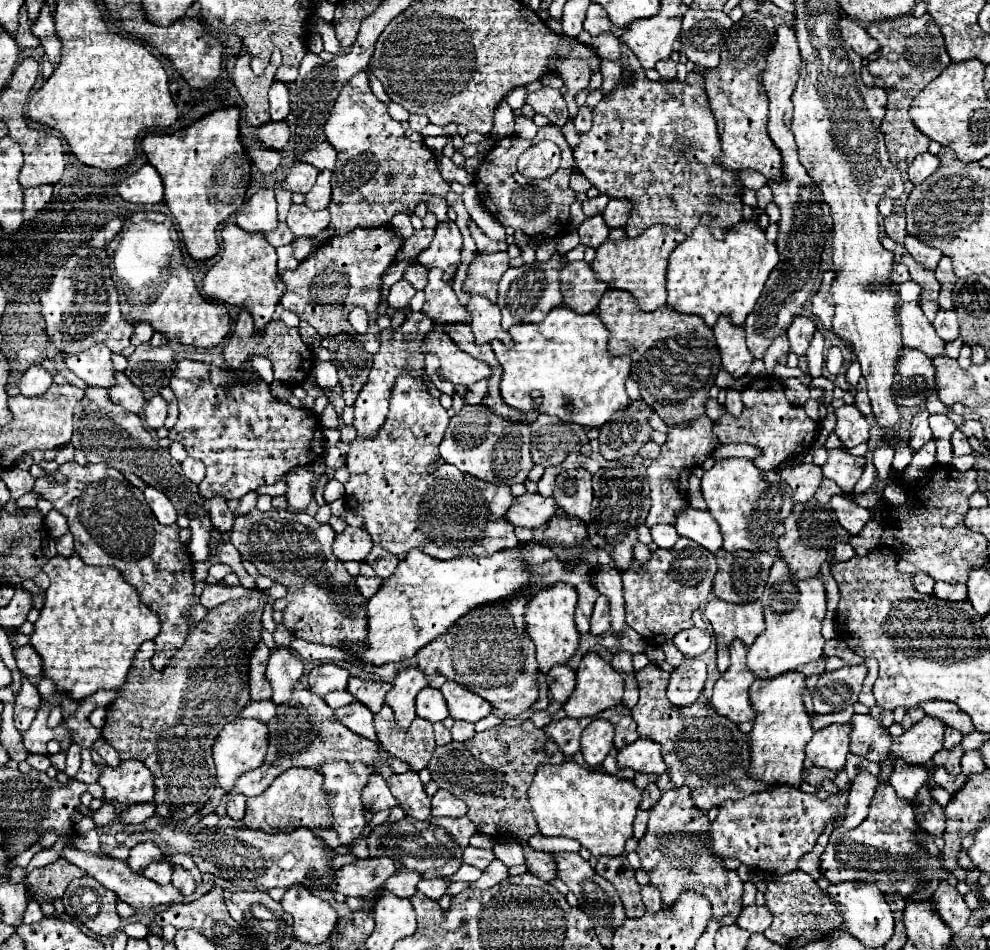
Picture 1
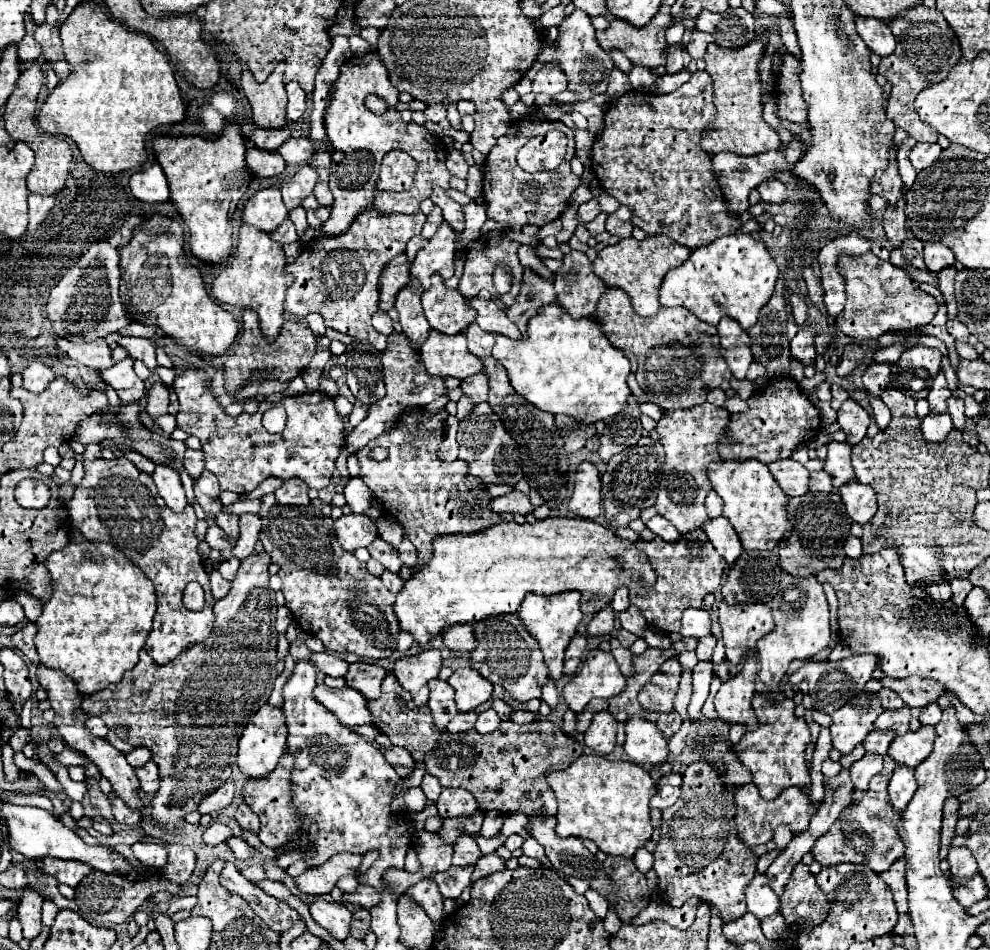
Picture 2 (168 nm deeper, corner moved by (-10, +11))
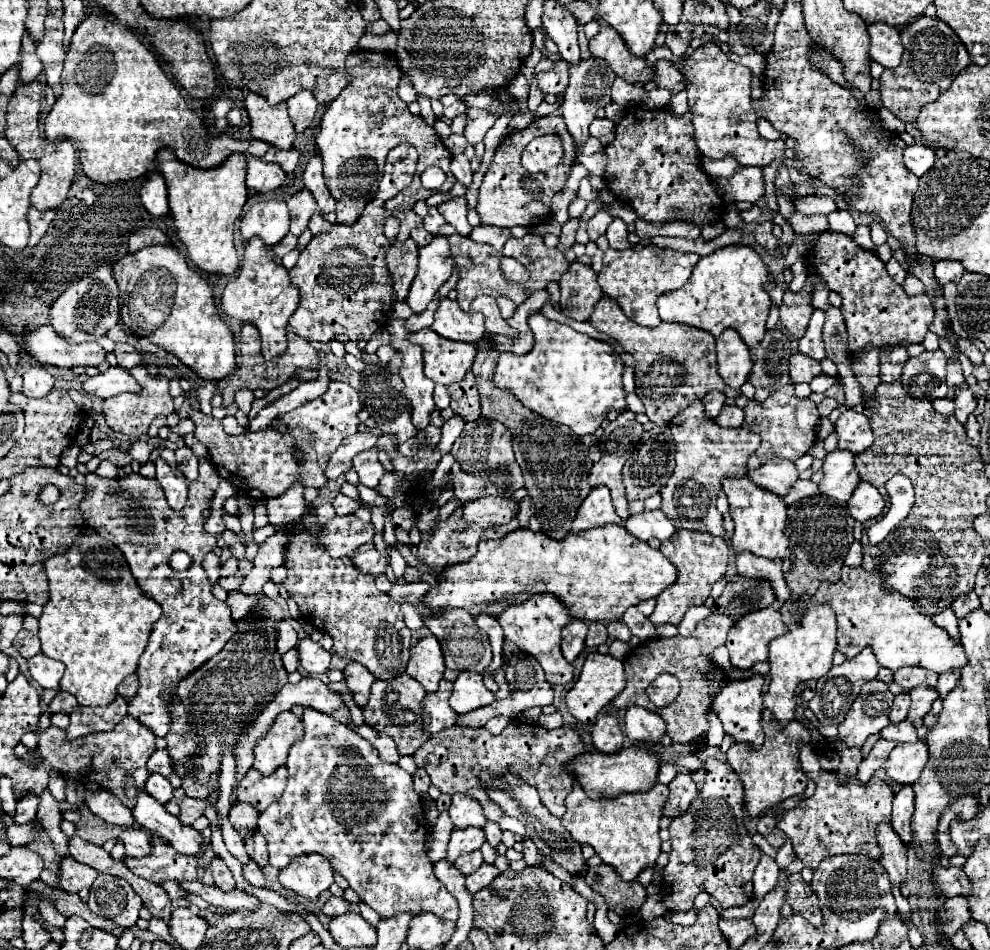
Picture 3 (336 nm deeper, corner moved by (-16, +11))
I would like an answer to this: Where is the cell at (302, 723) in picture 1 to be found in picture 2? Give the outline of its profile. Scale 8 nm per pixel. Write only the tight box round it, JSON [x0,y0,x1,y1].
[198,780,238,814]

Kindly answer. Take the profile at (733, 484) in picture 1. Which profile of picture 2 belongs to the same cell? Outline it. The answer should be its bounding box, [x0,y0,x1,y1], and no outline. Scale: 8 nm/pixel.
[708,460,790,550]

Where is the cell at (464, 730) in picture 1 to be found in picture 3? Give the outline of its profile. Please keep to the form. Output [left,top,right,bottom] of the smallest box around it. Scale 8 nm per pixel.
[486,716,510,734]

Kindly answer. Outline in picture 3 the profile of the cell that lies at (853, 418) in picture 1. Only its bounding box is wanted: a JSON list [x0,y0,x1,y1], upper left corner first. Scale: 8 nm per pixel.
[834,410,872,454]

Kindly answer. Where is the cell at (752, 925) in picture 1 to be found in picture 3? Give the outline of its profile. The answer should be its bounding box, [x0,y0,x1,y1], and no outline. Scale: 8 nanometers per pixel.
[754,854,780,900]

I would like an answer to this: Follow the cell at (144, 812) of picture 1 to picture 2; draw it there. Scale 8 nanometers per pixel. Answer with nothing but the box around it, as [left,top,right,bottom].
[112,798,142,826]

